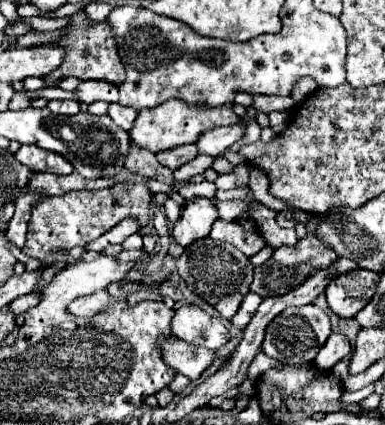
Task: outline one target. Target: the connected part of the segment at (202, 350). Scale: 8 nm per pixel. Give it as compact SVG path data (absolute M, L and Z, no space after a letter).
M162 337L160 345L162 345L162 357L166 365L186 375L188 379L198 379L200 373L214 359L214 351L206 347L188 345L186 341L176 339L176 337Z

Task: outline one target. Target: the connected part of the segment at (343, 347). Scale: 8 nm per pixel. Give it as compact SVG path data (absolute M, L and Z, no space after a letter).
M332 333L332 337L322 345L320 353L314 359L314 365L320 369L332 369L348 353L348 339L342 333Z

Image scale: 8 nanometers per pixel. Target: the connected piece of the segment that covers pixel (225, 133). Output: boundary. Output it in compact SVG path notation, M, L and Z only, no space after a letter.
M240 123L230 125L230 127L210 129L210 131L206 131L206 133L200 135L200 139L196 141L196 147L198 147L198 153L202 153L202 155L218 157L218 155L222 155L230 145L234 145L242 135L244 135L244 129L242 129Z

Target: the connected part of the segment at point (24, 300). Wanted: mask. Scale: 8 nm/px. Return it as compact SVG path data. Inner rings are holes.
M30 293L30 295L24 295L24 297L16 299L16 301L12 301L12 303L8 305L8 309L10 309L14 315L22 315L30 305L36 305L36 303L38 303L38 293Z

